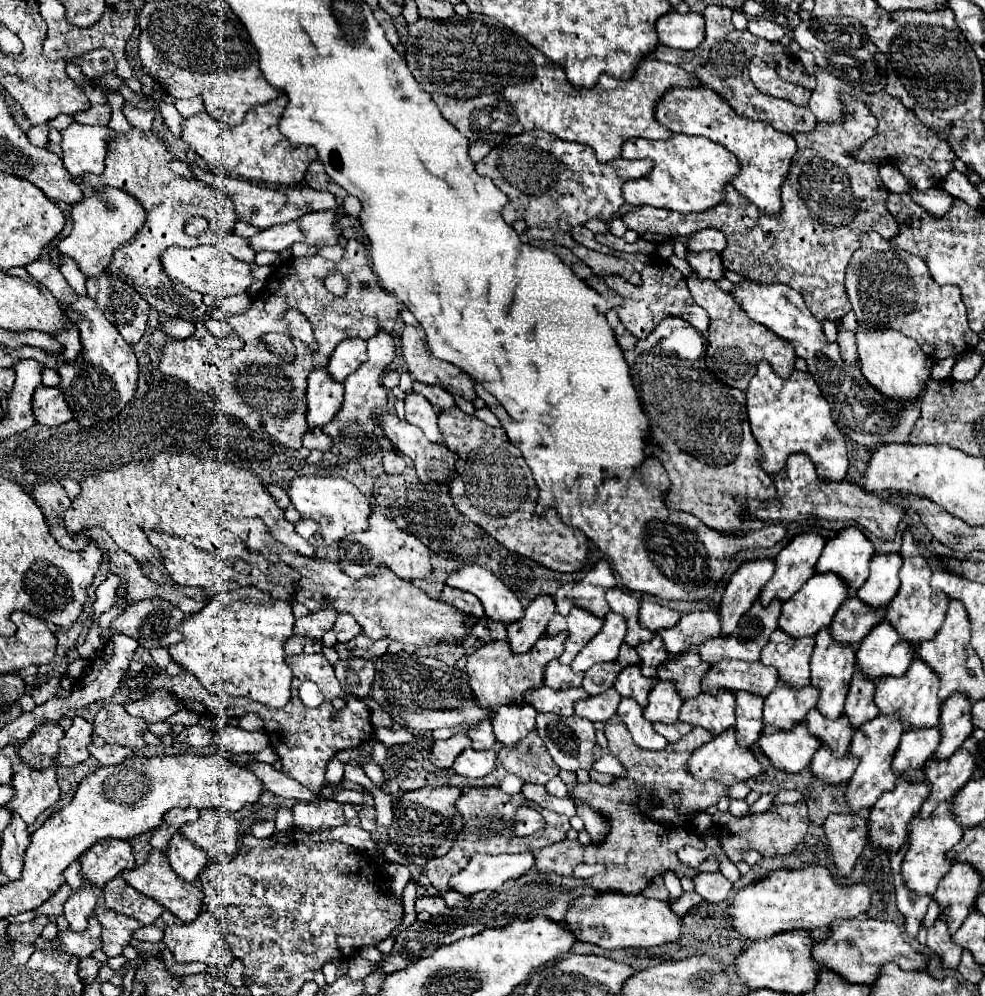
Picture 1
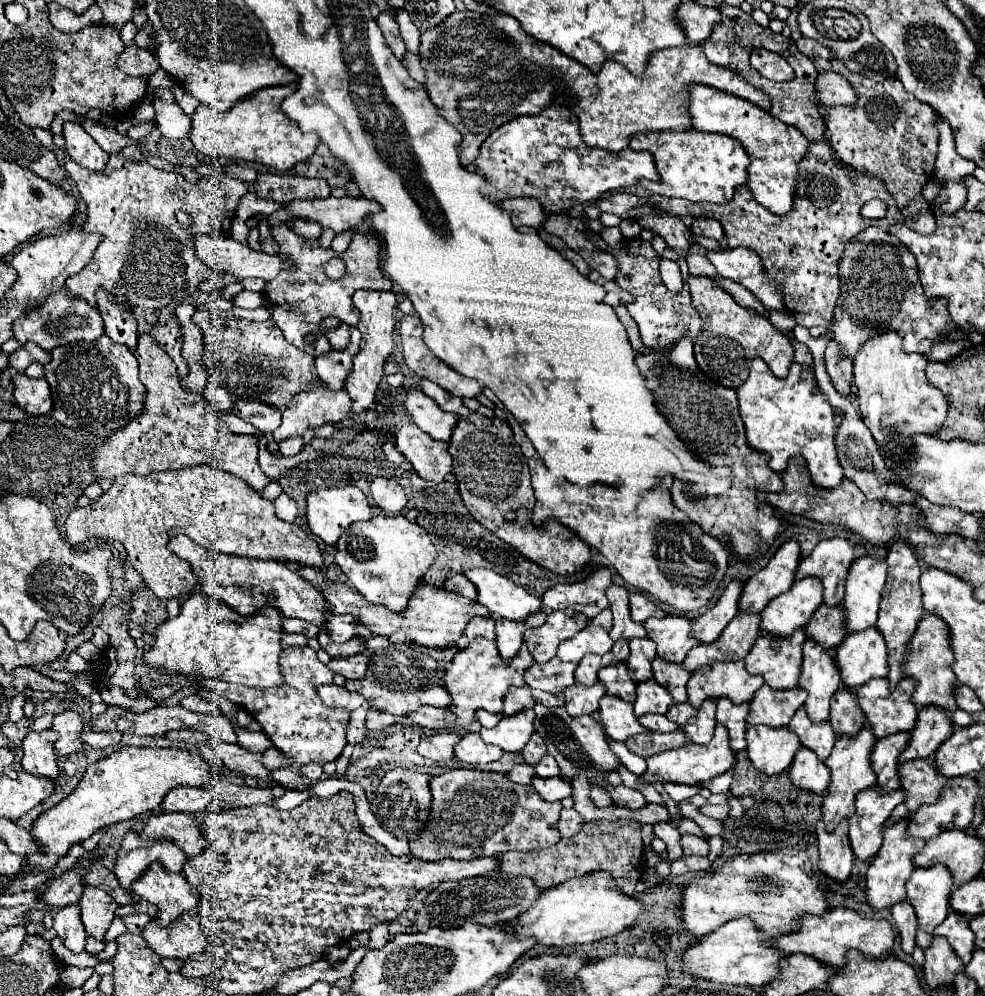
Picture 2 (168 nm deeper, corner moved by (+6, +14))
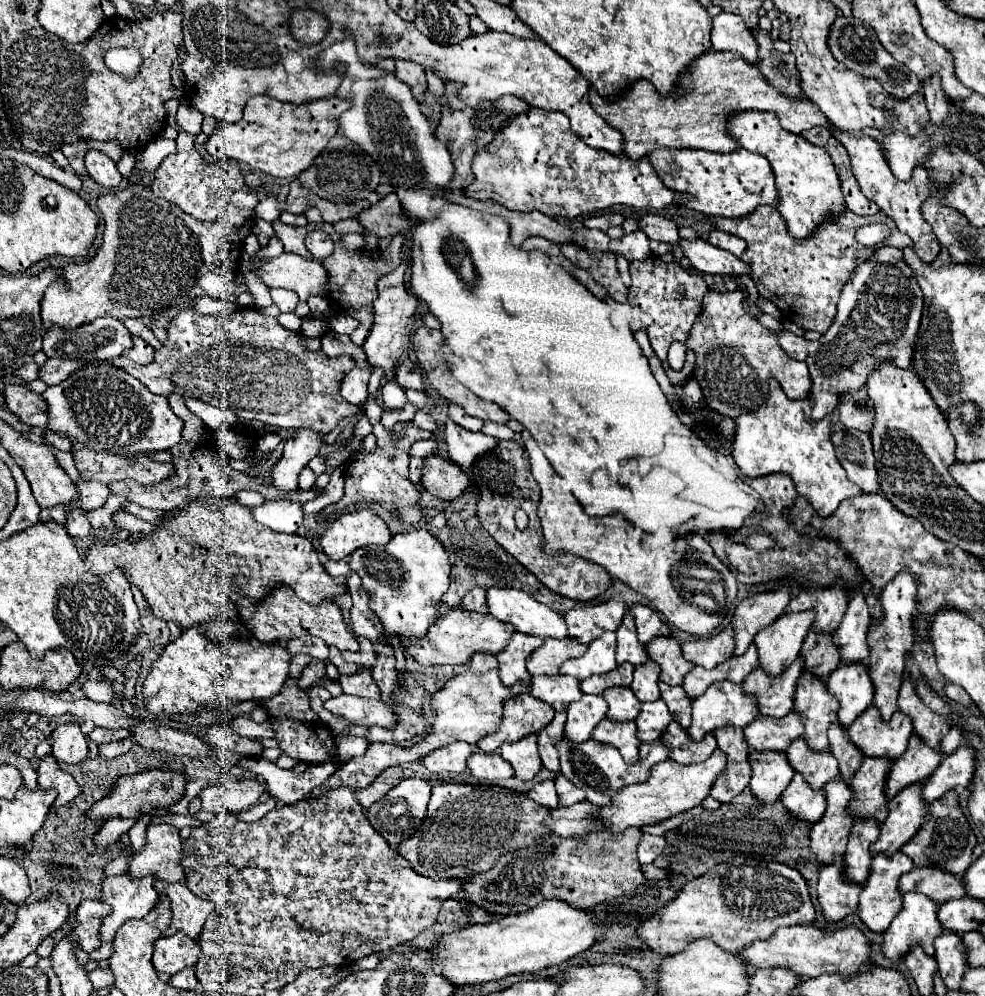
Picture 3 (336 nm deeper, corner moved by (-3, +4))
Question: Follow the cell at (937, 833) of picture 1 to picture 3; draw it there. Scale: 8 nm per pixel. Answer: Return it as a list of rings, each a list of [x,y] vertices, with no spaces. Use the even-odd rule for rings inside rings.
[[[894,853],[892,857],[884,857],[884,855],[876,855],[872,859],[872,867],[870,867],[870,875],[862,887],[860,893],[860,905],[858,905],[858,917],[860,921],[874,933],[884,933],[892,919],[898,915],[898,911],[902,909],[902,895],[898,891],[898,879],[902,873],[912,871],[914,863],[910,857],[906,857],[904,853]]]

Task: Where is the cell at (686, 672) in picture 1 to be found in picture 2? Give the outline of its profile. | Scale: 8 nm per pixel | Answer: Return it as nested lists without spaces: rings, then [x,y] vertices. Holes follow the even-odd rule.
[[[655,657],[655,661],[653,661],[653,679],[659,685],[669,689],[675,703],[687,701],[687,681],[691,675],[693,675],[691,671],[683,669],[683,663],[675,665],[675,663],[663,661],[661,657]]]

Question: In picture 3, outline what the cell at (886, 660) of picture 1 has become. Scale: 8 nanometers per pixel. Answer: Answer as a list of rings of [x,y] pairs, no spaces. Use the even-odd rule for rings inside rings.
[[[862,663],[842,665],[826,679],[828,693],[834,695],[840,703],[838,721],[844,729],[848,729],[854,719],[872,705],[874,685],[868,677],[868,667]]]

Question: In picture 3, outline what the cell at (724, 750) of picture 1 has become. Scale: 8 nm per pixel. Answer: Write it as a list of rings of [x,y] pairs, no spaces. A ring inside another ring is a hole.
[[[718,749],[704,763],[696,763],[688,767],[676,765],[674,761],[658,763],[652,767],[650,779],[646,783],[628,785],[616,791],[616,795],[612,797],[612,803],[600,807],[598,817],[594,819],[602,821],[616,835],[622,835],[628,827],[640,829],[642,825],[656,825],[660,821],[666,821],[678,813],[690,811],[692,807],[700,805],[702,799],[710,793],[710,787],[720,775],[720,771],[724,771],[724,765],[726,765],[726,759]]]

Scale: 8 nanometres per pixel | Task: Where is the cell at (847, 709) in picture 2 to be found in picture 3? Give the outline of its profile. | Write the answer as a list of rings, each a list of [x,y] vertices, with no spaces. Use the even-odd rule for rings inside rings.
[[[840,723],[830,725],[830,729],[828,729],[828,741],[830,741],[828,751],[838,759],[838,765],[840,765],[840,779],[848,783],[852,779],[852,775],[860,769],[860,763],[864,761],[864,757],[848,741],[848,733],[846,733],[846,729],[840,727]]]

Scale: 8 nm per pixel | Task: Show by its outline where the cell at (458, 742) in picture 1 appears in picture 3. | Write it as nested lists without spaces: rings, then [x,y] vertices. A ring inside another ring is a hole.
[[[450,743],[426,755],[422,763],[432,773],[462,773],[466,771],[468,755],[472,755],[472,747],[468,743]]]

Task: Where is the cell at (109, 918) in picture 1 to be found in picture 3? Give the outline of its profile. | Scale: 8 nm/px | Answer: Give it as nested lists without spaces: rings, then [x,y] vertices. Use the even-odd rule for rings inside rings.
[[[86,899],[78,905],[74,917],[74,937],[78,941],[78,947],[86,953],[94,951],[100,947],[100,939],[98,939],[98,929],[100,929],[100,921],[104,919],[104,915],[108,915],[110,907],[106,903],[100,901],[92,901]]]

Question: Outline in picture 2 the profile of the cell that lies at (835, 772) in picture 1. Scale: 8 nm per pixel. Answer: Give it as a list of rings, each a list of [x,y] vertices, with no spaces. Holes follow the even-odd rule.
[[[799,749],[795,753],[795,759],[789,767],[789,777],[791,781],[801,787],[801,789],[809,789],[813,793],[823,793],[829,785],[829,775],[831,769],[827,769],[825,763],[819,761],[819,757],[815,757],[815,753],[811,753],[811,749]]]

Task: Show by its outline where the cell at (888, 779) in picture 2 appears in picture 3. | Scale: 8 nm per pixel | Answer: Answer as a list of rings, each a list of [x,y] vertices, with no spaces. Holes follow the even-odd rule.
[[[864,759],[856,777],[850,781],[852,801],[848,815],[854,819],[874,819],[876,823],[884,823],[888,815],[884,781],[890,765],[892,761],[886,759]]]

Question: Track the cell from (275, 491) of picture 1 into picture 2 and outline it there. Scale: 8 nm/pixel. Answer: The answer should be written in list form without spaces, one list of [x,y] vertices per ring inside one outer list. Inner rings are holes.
[[[151,335],[139,337],[139,343],[133,353],[139,363],[141,383],[147,387],[147,409],[143,409],[143,413],[135,417],[135,421],[129,421],[123,429],[111,433],[111,441],[99,445],[99,451],[103,455],[99,461],[93,461],[93,469],[97,471],[97,475],[111,481],[113,477],[123,473],[149,475],[153,471],[183,469],[187,465],[205,463],[245,479],[253,489],[261,491],[265,485],[269,485],[273,479],[263,473],[257,461],[257,437],[231,433],[223,425],[221,415],[205,403],[205,397],[185,393],[179,385],[177,367],[173,359],[163,349],[155,347],[159,345],[151,339]],[[145,351],[149,351],[149,357]],[[165,365],[173,365],[173,369],[165,369]],[[139,449],[143,449],[143,455],[139,453]]]

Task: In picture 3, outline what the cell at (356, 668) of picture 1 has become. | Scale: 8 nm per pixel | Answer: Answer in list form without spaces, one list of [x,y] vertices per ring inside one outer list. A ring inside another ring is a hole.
[[[362,669],[354,675],[344,675],[338,679],[342,691],[346,695],[358,695],[358,697],[366,697],[366,699],[380,699],[380,689],[376,687],[372,675],[368,669]]]

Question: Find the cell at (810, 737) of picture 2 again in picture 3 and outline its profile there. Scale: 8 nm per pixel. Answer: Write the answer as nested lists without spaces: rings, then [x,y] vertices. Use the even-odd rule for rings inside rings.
[[[796,739],[786,751],[788,763],[794,771],[802,773],[812,789],[822,789],[826,783],[838,777],[838,763],[828,751],[810,751],[804,739]]]

